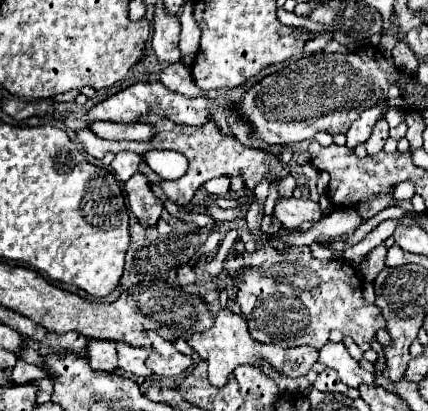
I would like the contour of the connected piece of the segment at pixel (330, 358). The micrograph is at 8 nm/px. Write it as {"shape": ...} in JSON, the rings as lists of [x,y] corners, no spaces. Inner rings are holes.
{"shape":[[[327,342],[319,350],[317,364],[323,366],[323,368],[333,368],[339,374],[339,378],[351,388],[359,388],[361,384],[369,384],[369,386],[375,384],[373,372],[363,370],[359,366],[359,362],[349,356],[349,352],[347,352],[343,342],[337,342],[337,344],[335,342]]]}

